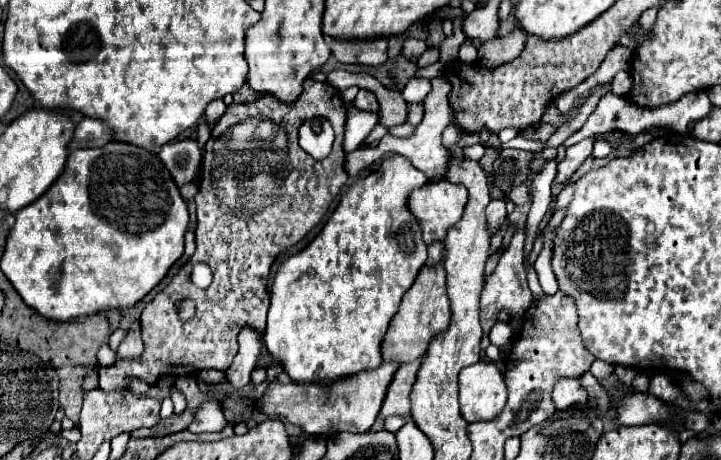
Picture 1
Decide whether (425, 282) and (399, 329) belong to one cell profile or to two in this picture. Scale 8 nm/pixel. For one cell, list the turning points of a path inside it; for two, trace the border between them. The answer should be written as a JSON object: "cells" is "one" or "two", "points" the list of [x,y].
{"cells":"one","points":[[412,307]]}

